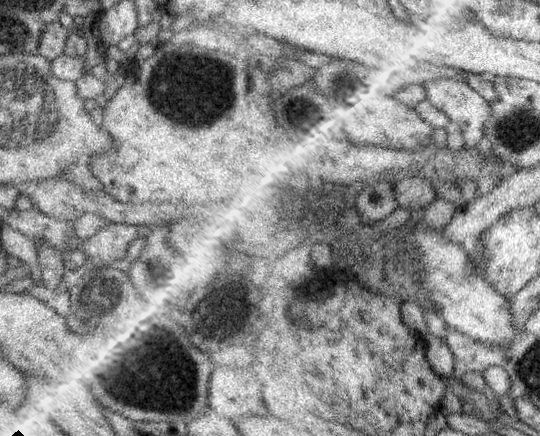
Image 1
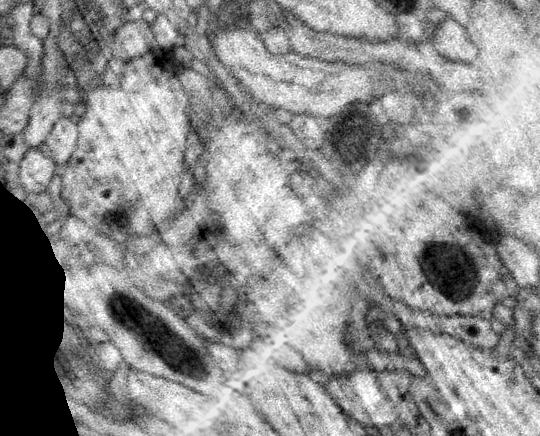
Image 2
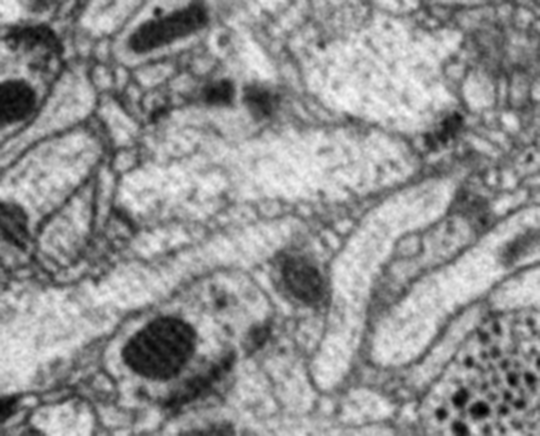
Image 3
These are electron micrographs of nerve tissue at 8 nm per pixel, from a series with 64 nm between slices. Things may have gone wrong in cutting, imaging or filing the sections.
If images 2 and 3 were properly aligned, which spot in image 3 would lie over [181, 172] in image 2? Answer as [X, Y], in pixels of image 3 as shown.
[326, 111]

